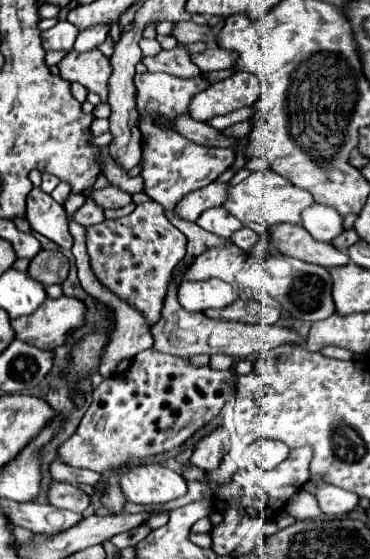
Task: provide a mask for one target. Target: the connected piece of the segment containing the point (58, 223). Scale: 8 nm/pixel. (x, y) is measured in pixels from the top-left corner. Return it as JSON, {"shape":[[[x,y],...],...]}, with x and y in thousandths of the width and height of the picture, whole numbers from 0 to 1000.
{"shape":[[[89,335],[84,345],[73,349],[68,392],[78,395],[89,413],[132,424],[170,445],[192,445],[197,424],[186,420],[181,406],[186,388],[176,374],[138,349],[116,345],[105,335]]]}

